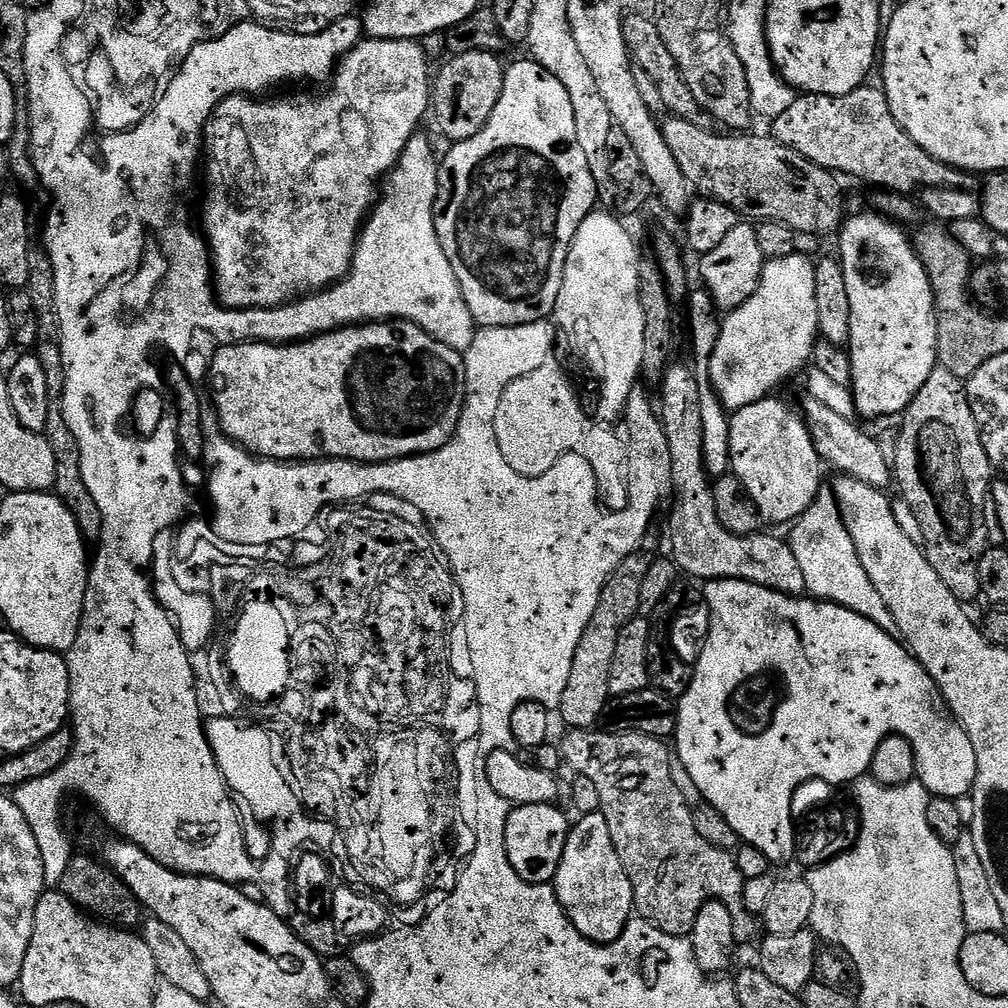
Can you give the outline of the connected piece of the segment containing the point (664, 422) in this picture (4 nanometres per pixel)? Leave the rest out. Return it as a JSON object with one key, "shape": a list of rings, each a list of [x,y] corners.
{"shape":[[[675,362],[669,363],[664,370],[664,378],[658,385],[660,404],[658,400],[658,415],[660,425],[664,428],[666,442],[670,450],[670,466],[672,467],[672,482],[670,485],[670,500],[672,496],[672,517],[668,520],[668,536],[672,539],[671,559],[677,569],[688,576],[697,576],[700,582],[709,580],[745,580],[763,588],[773,588],[776,592],[784,592],[787,596],[805,595],[806,589],[802,570],[798,566],[798,558],[794,558],[794,550],[788,545],[787,539],[775,540],[772,536],[735,536],[728,532],[720,522],[714,510],[712,484],[708,472],[704,469],[704,412],[700,409],[700,384],[696,376],[688,368],[683,368]]]}

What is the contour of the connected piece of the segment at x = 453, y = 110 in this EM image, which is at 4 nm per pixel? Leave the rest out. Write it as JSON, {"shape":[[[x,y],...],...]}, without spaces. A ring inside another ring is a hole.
{"shape":[[[471,52],[457,56],[449,55],[439,65],[440,73],[437,76],[435,73],[432,86],[430,112],[433,117],[436,115],[436,124],[448,142],[474,138],[474,134],[478,134],[486,126],[490,114],[494,114],[494,106],[498,106],[498,98],[504,85],[505,65],[500,64],[500,59],[501,57],[495,52]]]}

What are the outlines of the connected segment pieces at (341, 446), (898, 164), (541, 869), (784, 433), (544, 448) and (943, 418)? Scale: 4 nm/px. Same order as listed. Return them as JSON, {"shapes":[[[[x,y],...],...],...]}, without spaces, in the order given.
{"shapes":[[[[365,322],[355,326],[345,326],[337,328],[334,332],[323,332],[318,336],[313,336],[307,340],[299,342],[288,342],[281,346],[276,342],[249,342],[241,344],[225,344],[217,347],[216,356],[210,360],[210,380],[212,376],[212,400],[216,403],[214,417],[216,424],[219,425],[221,432],[232,443],[240,445],[245,452],[266,460],[279,460],[281,462],[311,462],[314,460],[355,460],[357,464],[367,464],[375,466],[385,462],[394,460],[402,460],[405,456],[423,456],[425,452],[436,452],[444,445],[444,443],[456,432],[458,426],[458,418],[462,414],[462,406],[464,405],[464,358],[461,353],[456,352],[450,346],[446,346],[443,340],[435,340],[430,334],[426,334],[426,330],[422,330],[416,324],[407,322]]],[[[864,84],[850,94],[840,96],[820,96],[812,93],[799,95],[785,113],[772,121],[770,126],[772,138],[822,169],[834,174],[852,176],[880,190],[910,194],[918,188],[927,190],[946,187],[967,191],[972,186],[970,185],[973,180],[971,173],[952,168],[948,164],[938,163],[932,156],[922,151],[901,130],[897,120],[890,114],[889,102],[883,89],[868,87],[869,85]]],[[[555,803],[551,804],[521,804],[513,807],[506,818],[506,854],[514,874],[522,878],[528,884],[551,884],[556,876],[558,866],[562,862],[562,850],[566,850],[566,838],[570,827],[570,819],[562,809],[556,808]]],[[[765,398],[731,413],[728,424],[728,456],[732,459],[731,475],[739,478],[751,498],[761,521],[767,524],[791,525],[813,504],[822,491],[820,468],[822,461],[812,442],[812,436],[803,419],[800,420],[777,398]]],[[[549,357],[538,370],[516,379],[503,392],[495,411],[495,441],[499,453],[516,474],[528,479],[548,473],[557,456],[570,450],[587,435],[589,419],[555,357]]],[[[937,366],[903,413],[903,420],[904,425],[896,436],[895,483],[900,483],[900,492],[904,495],[901,496],[903,503],[908,505],[914,518],[918,518],[918,536],[922,541],[925,558],[930,562],[930,566],[934,566],[934,571],[944,585],[958,598],[964,598],[968,587],[973,587],[978,574],[976,564],[984,549],[989,547],[984,509],[990,485],[994,480],[994,469],[980,441],[980,431],[968,405],[965,385],[954,374]]]]}

